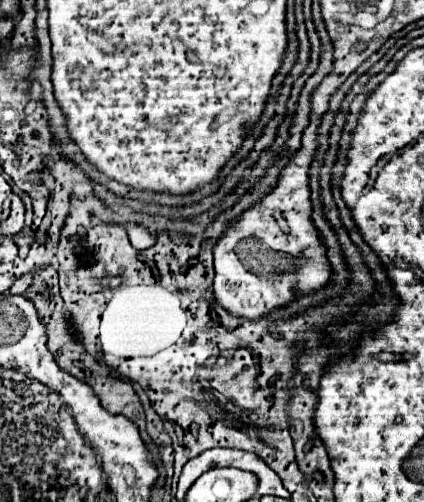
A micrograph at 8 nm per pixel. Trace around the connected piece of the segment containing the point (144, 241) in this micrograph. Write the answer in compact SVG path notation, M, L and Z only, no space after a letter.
M133 226L133 228L129 228L129 240L131 240L133 248L145 250L157 242L157 236L153 232L149 232L145 226Z

